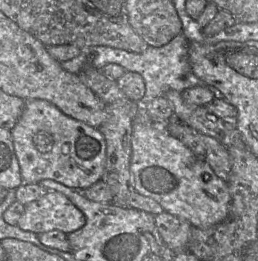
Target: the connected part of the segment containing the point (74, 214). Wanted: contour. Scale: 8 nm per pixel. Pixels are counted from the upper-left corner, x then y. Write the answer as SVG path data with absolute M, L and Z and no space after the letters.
M47 191L39 199L25 205L17 226L24 231L30 231L37 235L52 230L68 234L82 228L85 222L84 214L64 194L57 191Z

